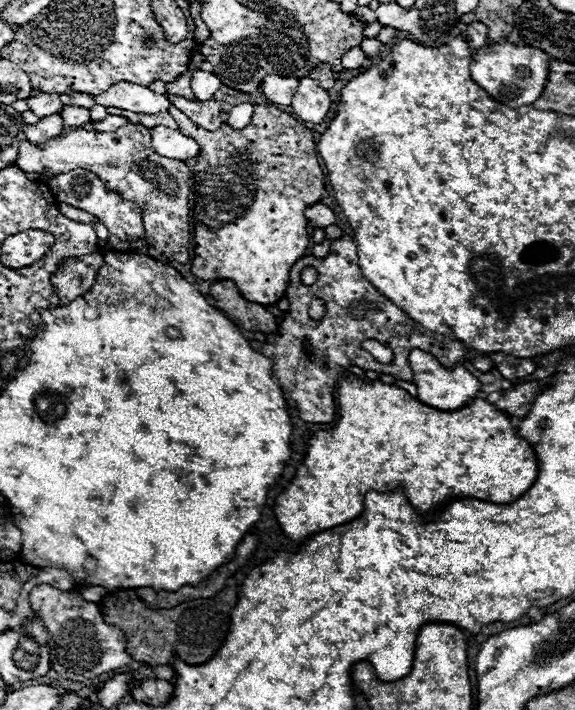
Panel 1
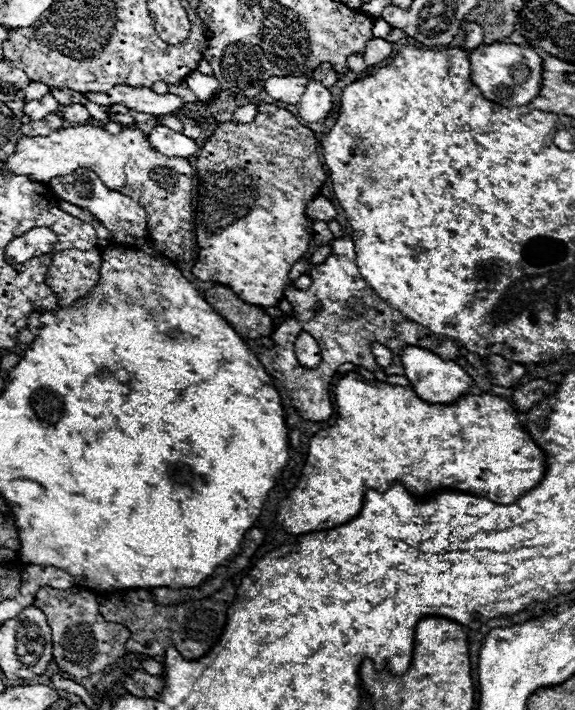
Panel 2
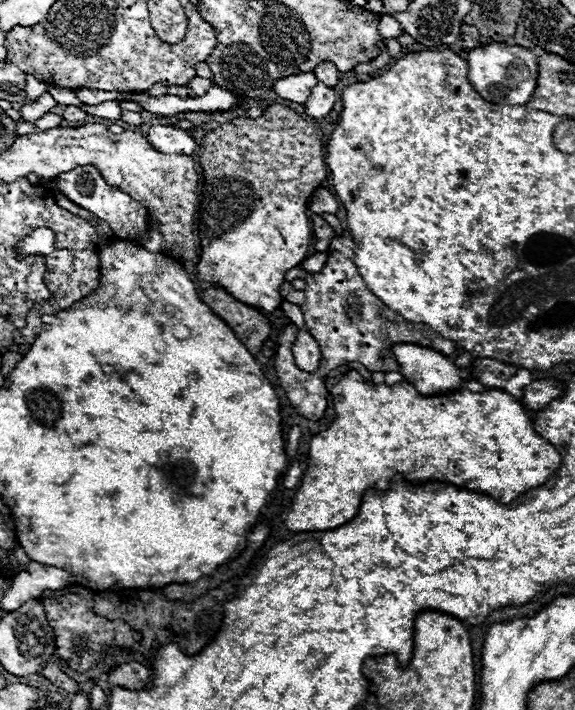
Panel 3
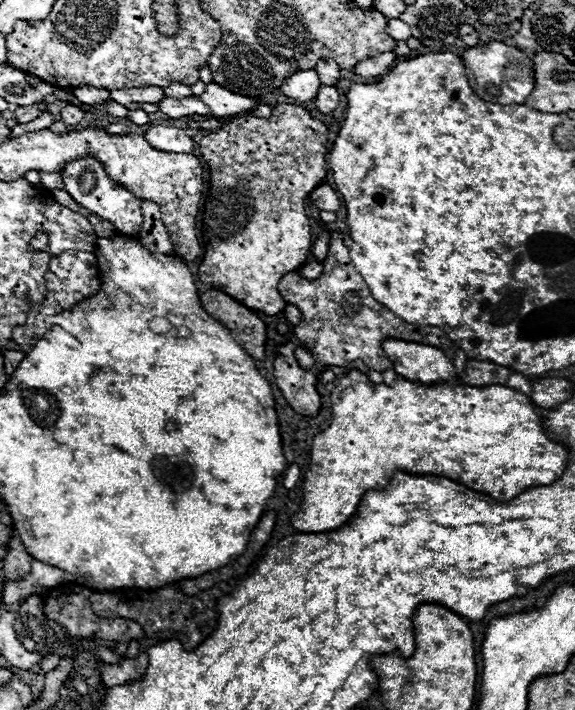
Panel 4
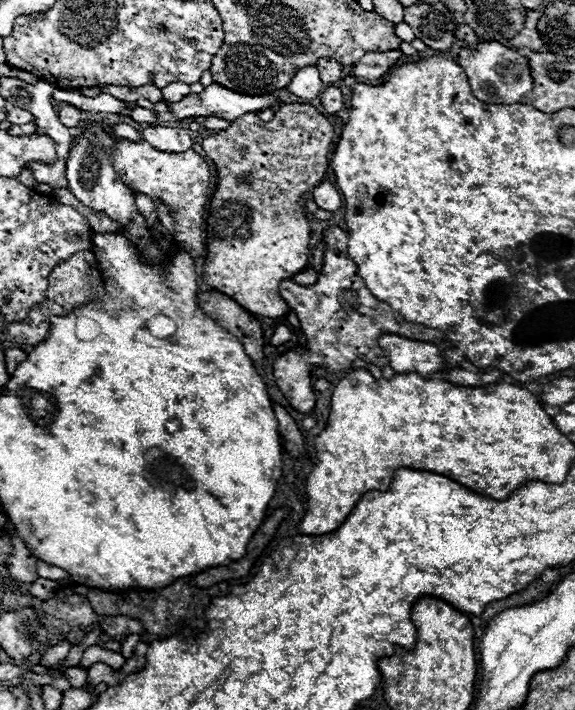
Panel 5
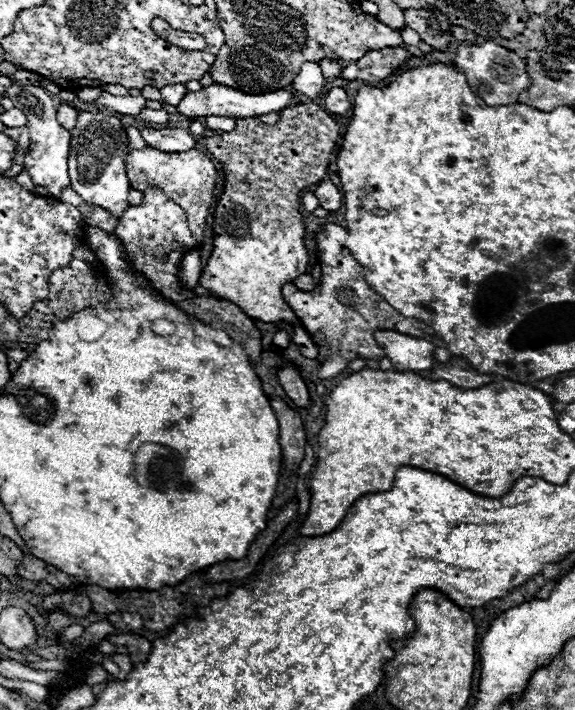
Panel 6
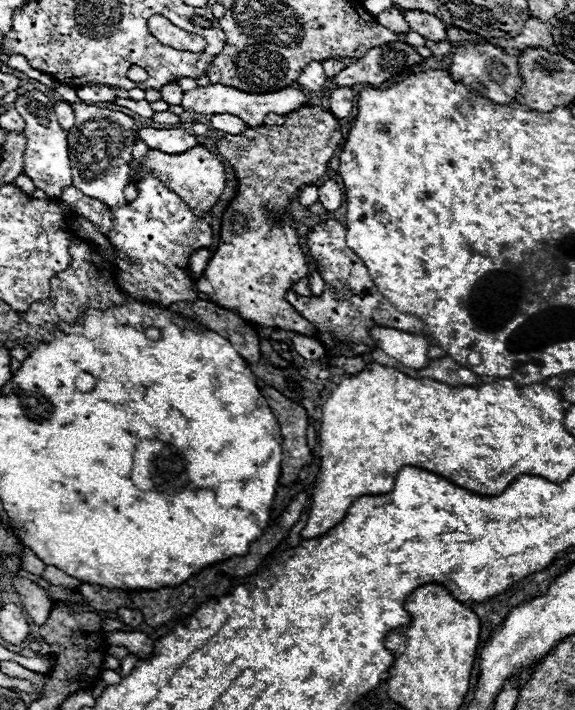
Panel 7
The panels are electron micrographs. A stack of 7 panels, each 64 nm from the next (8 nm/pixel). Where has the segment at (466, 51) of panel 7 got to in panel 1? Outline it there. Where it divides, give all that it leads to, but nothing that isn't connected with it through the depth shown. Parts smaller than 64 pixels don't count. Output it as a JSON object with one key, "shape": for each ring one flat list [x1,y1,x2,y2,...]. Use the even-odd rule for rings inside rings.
{"shape":[[510,42,488,44,474,52,470,72,472,80,484,88,496,102,506,104,510,108,520,108,536,102,544,90,544,82,548,80,550,56,534,46,516,46]]}

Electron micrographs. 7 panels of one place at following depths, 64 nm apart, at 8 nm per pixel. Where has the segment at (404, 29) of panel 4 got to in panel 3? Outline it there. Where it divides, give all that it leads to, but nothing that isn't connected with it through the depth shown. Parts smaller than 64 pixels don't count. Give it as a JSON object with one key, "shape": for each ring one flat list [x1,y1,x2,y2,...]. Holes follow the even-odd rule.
{"shape":[[382,14,380,16,380,28,378,28,378,32,382,34,382,38,396,38,400,32,404,32,402,28,400,28,400,24,392,18,392,16,386,16,386,14]]}

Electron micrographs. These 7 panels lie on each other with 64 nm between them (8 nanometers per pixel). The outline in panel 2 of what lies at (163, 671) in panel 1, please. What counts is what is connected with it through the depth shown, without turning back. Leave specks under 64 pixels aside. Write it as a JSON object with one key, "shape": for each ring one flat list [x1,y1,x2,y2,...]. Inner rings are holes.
{"shape":[[140,658,140,662,144,670,149,674,161,677,163,674,163,665,157,660,152,660,150,658]]}

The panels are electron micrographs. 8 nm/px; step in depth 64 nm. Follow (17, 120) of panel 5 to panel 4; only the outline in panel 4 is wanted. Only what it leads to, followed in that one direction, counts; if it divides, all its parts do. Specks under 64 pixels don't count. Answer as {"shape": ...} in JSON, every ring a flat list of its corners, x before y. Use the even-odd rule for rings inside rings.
{"shape":[[34,104,34,106,20,106,20,108,14,110,14,118,16,118,20,124,32,122,32,120,36,120,38,116,40,116,40,110,38,110,36,104]]}

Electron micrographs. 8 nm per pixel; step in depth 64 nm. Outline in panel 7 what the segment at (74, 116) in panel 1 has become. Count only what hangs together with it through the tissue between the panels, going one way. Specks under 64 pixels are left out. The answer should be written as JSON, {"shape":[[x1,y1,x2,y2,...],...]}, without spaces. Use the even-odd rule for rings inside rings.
{"shape":[[56,102,54,104,54,112,56,112,58,122,60,122,60,126,64,130,74,128,74,110,72,110,72,106,68,102]]}

